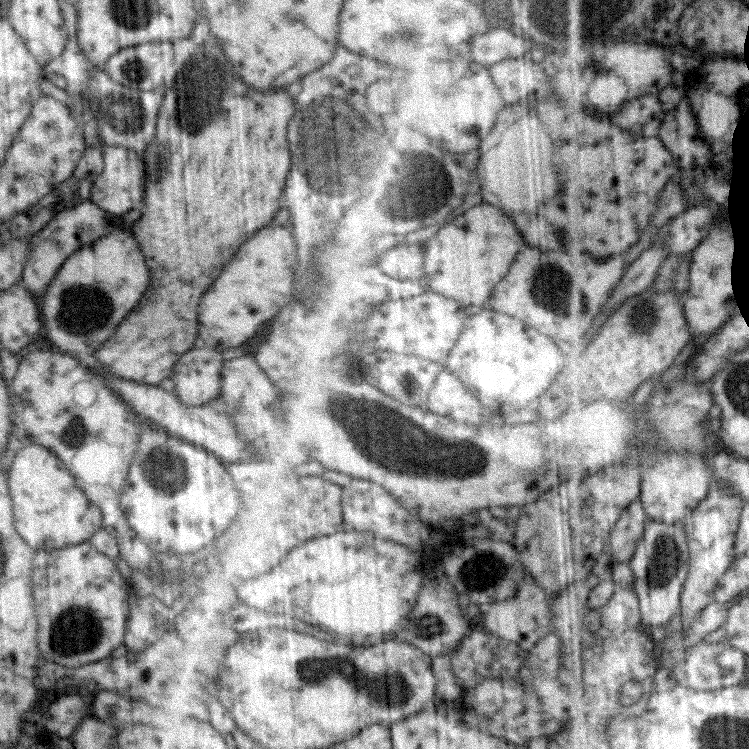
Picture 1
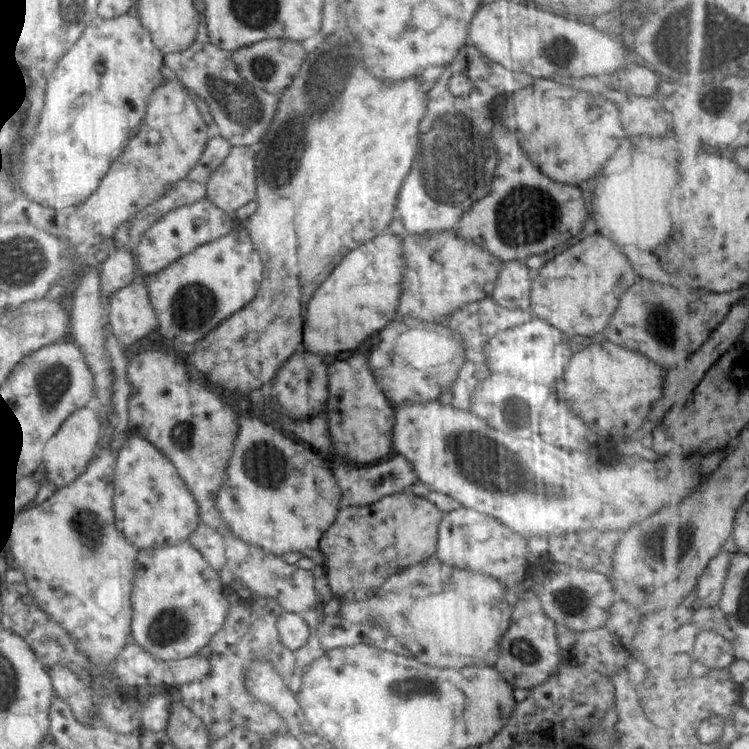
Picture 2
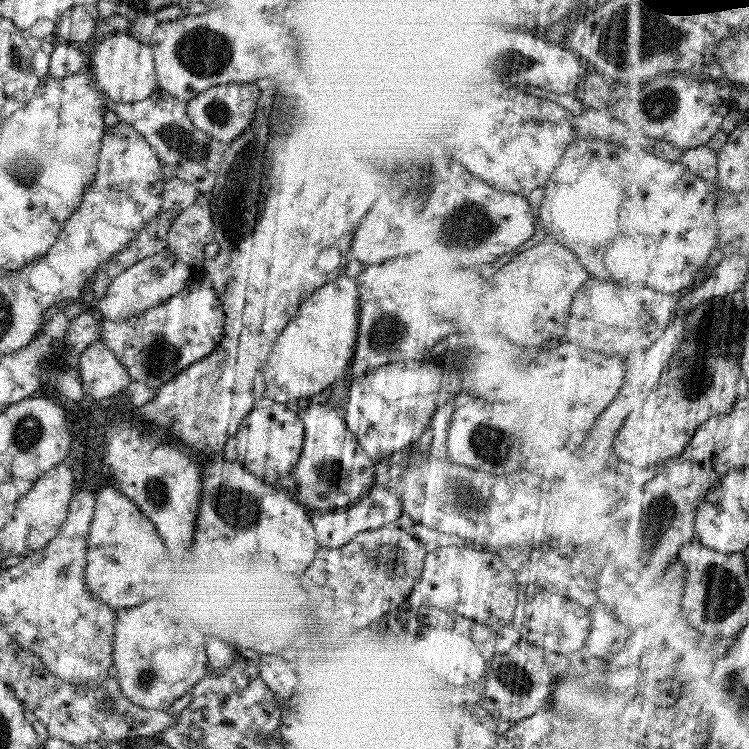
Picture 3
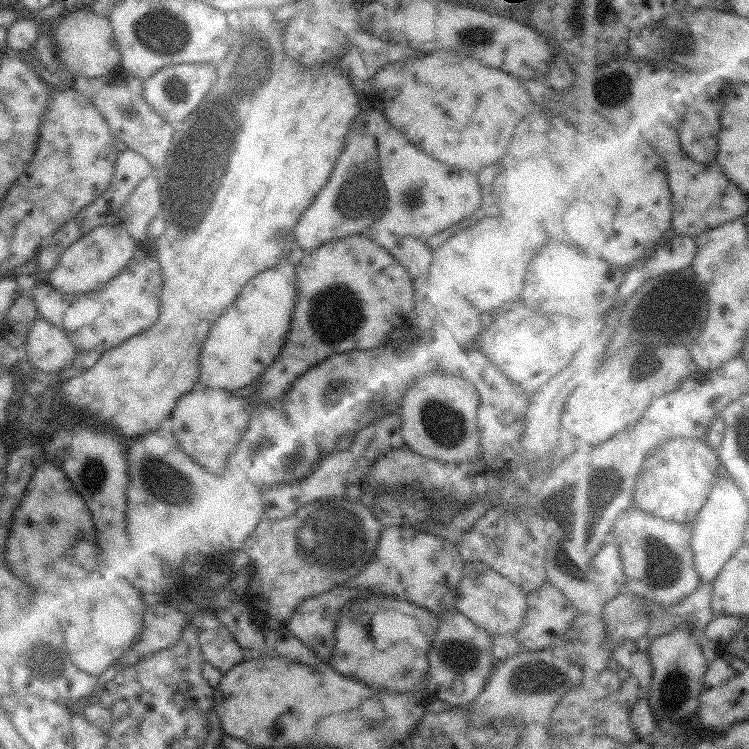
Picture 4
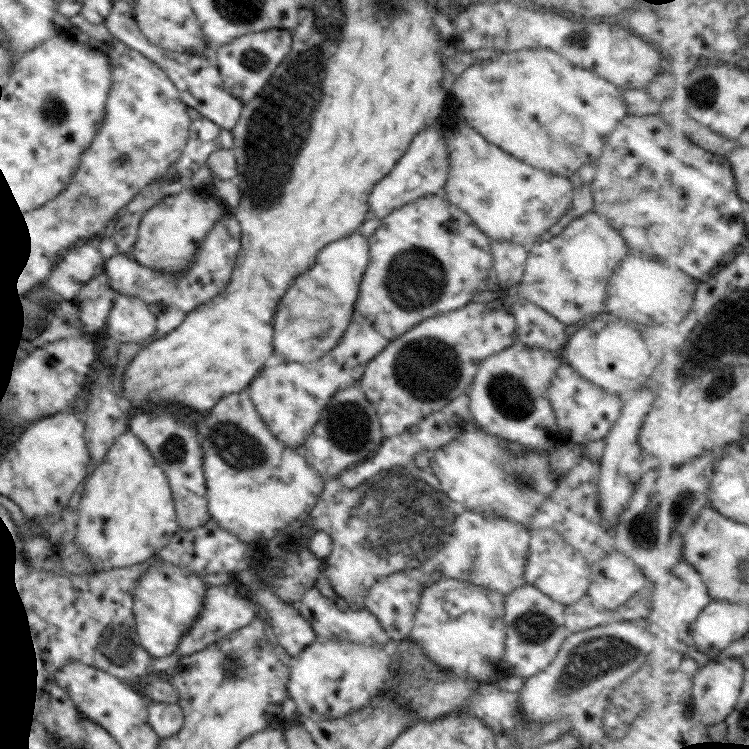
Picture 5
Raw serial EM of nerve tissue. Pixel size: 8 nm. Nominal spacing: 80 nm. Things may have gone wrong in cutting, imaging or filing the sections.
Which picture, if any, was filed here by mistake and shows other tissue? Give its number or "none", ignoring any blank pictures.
none

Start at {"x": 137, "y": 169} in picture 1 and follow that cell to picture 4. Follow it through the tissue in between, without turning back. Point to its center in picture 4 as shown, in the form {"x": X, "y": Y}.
{"x": 144, "y": 204}

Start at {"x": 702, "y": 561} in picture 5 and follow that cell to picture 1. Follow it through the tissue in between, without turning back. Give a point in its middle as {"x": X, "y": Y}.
{"x": 663, "y": 566}

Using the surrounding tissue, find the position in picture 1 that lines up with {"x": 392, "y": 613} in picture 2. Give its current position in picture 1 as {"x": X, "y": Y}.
{"x": 300, "y": 592}

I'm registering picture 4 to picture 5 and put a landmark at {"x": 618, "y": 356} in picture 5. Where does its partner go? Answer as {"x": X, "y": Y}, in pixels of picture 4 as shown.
{"x": 537, "y": 342}

